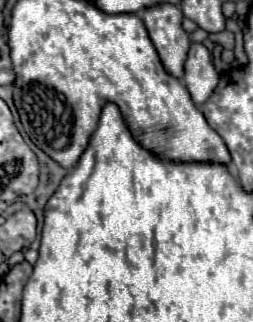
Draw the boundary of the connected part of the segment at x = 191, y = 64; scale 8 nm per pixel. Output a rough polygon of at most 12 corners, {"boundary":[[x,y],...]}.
{"boundary":[[190,43],[184,85],[202,105],[218,85],[218,73],[202,43]]}

